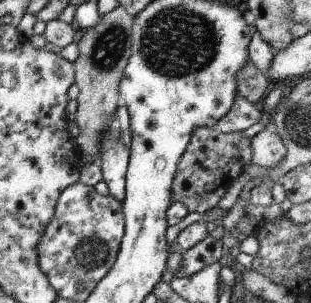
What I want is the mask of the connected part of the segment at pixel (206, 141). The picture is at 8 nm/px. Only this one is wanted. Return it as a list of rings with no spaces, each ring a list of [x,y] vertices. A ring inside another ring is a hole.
[[[276,82],[272,85],[269,93],[259,105],[262,113],[260,120],[245,131],[220,135],[216,126],[195,128],[176,169],[172,183],[171,201],[181,202],[187,206],[190,212],[197,211],[197,213],[205,213],[216,207],[232,183],[237,181],[243,172],[243,167],[252,163],[252,137],[271,122],[275,107],[290,89],[292,83]]]

